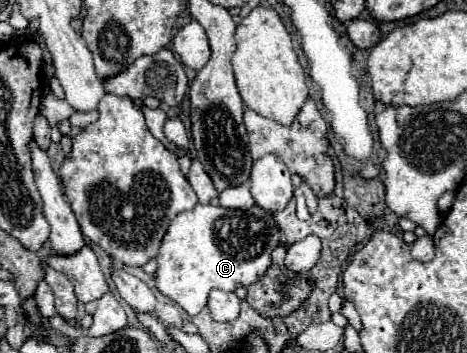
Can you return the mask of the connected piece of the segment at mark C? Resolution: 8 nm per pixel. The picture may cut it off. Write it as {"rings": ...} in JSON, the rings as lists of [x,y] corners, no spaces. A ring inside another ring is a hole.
{"rings":[[[196,205],[192,211],[180,213],[172,219],[164,239],[162,247],[158,251],[158,271],[156,271],[156,287],[162,295],[176,301],[188,315],[198,315],[208,301],[210,289],[222,289],[222,291],[236,291],[238,287],[250,287],[256,283],[266,269],[272,265],[270,253],[274,247],[278,247],[280,241],[280,229],[272,217],[270,211],[264,211],[262,207],[254,205],[246,211],[238,209],[224,209],[213,205]]]}

